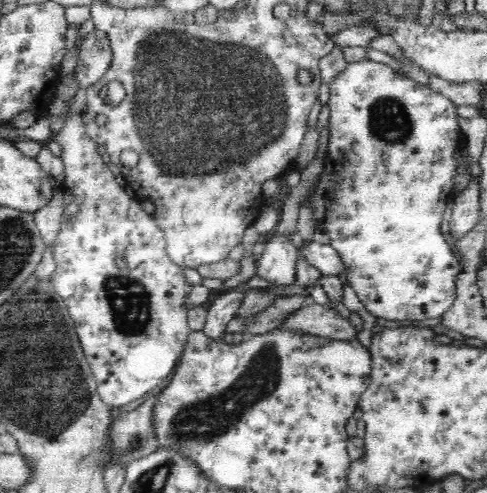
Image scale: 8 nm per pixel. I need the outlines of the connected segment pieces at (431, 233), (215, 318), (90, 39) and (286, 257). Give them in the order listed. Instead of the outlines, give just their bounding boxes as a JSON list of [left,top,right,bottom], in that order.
[[302,59,463,321],[202,284,249,344],[72,28,112,89],[256,237,298,286]]

